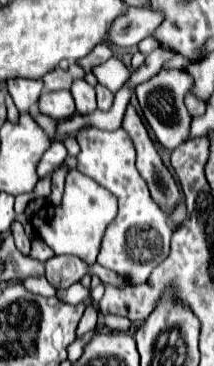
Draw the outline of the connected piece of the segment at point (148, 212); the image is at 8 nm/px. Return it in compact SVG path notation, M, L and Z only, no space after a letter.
M83 127L77 133L77 141L81 145L77 169L97 181L101 187L109 189L119 199L119 213L105 229L97 263L123 277L125 285L145 283L153 267L157 267L157 263L169 255L173 231L167 225L167 217L161 207L151 199L147 183L141 179L135 167L133 141L123 129L103 131L97 127Z

